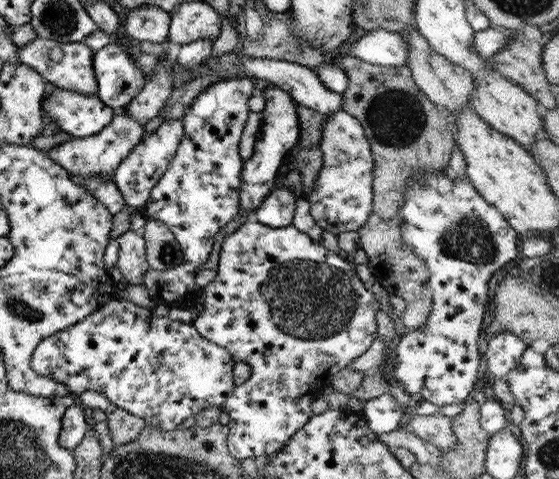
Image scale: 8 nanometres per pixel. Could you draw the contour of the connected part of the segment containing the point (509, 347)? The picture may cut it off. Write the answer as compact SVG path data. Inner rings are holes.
M503 331L495 334L487 343L485 361L492 379L505 379L515 369L523 352L529 346L517 335Z

